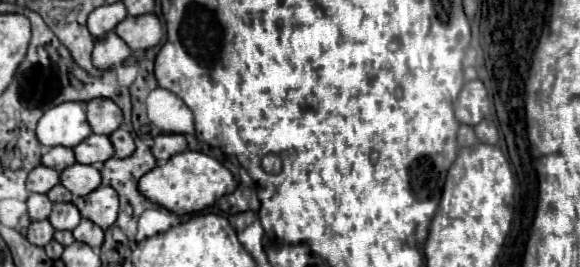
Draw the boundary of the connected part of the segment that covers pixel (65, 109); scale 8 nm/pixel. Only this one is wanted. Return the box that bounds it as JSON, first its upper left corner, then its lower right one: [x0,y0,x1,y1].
[36,102,90,148]

